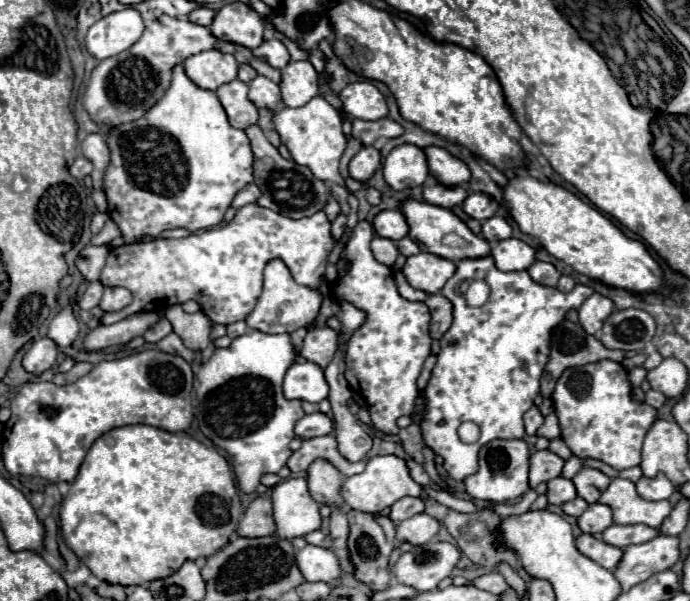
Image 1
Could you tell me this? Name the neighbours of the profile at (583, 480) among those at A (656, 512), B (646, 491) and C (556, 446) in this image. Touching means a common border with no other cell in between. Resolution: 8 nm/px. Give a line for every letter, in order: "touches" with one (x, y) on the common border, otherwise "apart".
A: touches (604, 490)
B: apart
C: apart

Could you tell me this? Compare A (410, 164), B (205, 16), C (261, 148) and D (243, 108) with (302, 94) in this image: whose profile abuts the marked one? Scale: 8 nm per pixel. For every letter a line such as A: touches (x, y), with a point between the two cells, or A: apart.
A: apart
B: apart
C: apart
D: apart

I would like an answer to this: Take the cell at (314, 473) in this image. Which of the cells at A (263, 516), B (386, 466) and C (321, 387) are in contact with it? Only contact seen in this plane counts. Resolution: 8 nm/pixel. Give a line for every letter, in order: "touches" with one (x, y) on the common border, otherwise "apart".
A: apart
B: touches (341, 493)
C: apart

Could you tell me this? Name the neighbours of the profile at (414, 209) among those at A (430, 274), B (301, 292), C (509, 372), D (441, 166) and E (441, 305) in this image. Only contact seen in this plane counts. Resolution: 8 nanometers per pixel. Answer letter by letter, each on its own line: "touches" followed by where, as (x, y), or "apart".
A: touches (439, 256)
B: apart
C: touches (472, 257)
D: apart
E: apart

